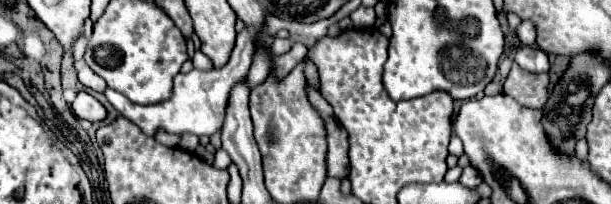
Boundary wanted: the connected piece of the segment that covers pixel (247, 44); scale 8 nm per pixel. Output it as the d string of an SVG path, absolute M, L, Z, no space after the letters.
M244 27L237 34L237 44L235 44L235 50L233 50L229 62L221 70L197 70L195 68L187 74L177 74L173 80L173 98L167 102L139 106L139 104L133 104L131 100L127 100L121 92L115 92L111 88L105 90L105 96L111 102L111 106L119 114L129 118L135 126L139 126L145 136L155 136L161 128L169 134L197 134L197 136L207 134L207 136L211 136L223 126L227 96L229 96L233 84L239 82L243 76L247 76L255 51L255 32Z

